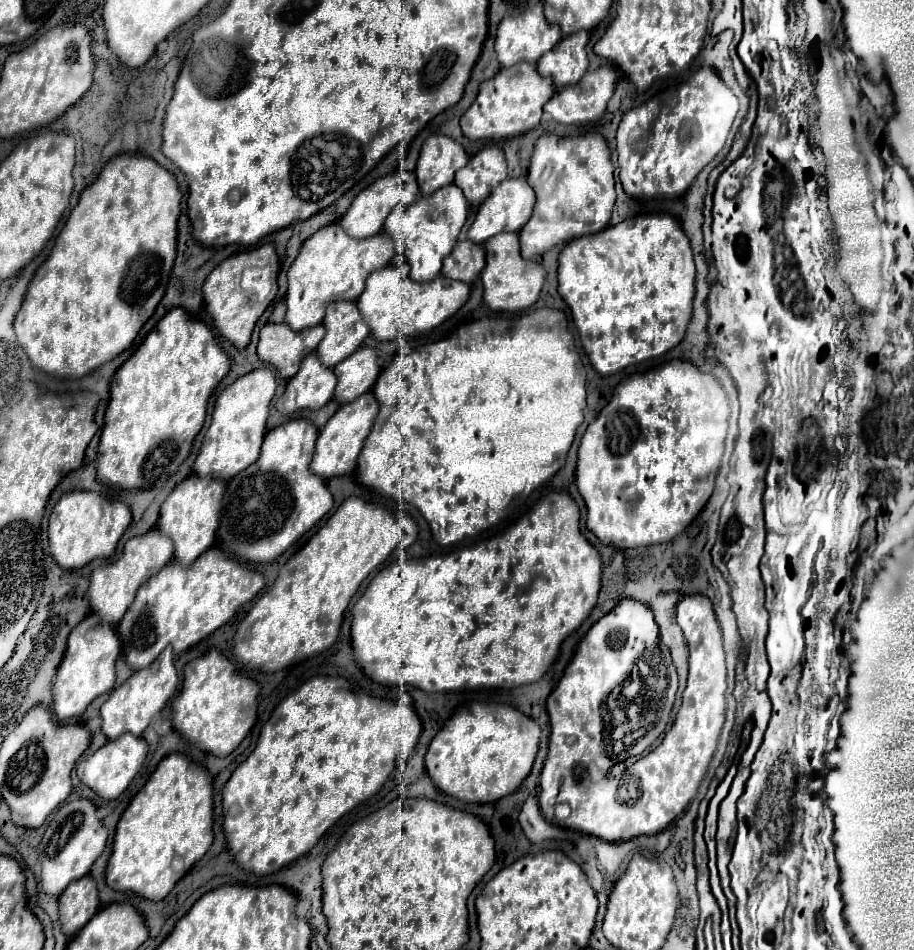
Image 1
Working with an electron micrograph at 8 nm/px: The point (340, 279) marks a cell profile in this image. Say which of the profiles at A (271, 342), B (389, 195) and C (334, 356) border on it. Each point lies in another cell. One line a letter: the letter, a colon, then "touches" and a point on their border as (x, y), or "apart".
A: touches (300, 330)
B: touches (352, 236)
C: touches (334, 302)

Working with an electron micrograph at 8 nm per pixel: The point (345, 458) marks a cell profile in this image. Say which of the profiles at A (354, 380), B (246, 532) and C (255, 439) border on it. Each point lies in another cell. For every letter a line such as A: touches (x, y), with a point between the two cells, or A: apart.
A: touches (355, 398)
B: touches (314, 457)
C: apart

